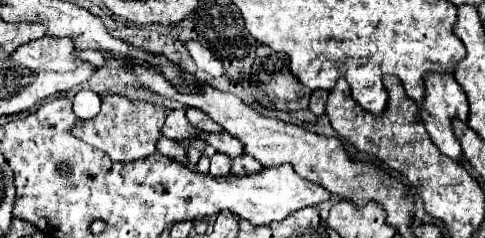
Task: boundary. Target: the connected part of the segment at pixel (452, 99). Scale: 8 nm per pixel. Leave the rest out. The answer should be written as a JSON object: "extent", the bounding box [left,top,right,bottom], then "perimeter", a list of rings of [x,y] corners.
{"extent":[421,74,469,160],"perimeter":[[[427,74],[427,96],[421,104],[421,120],[425,124],[425,130],[429,132],[433,144],[451,160],[461,160],[463,152],[461,146],[453,134],[453,120],[467,122],[469,108],[467,108],[467,96],[463,88],[459,88],[457,80],[453,76],[443,76],[443,74]]]}

